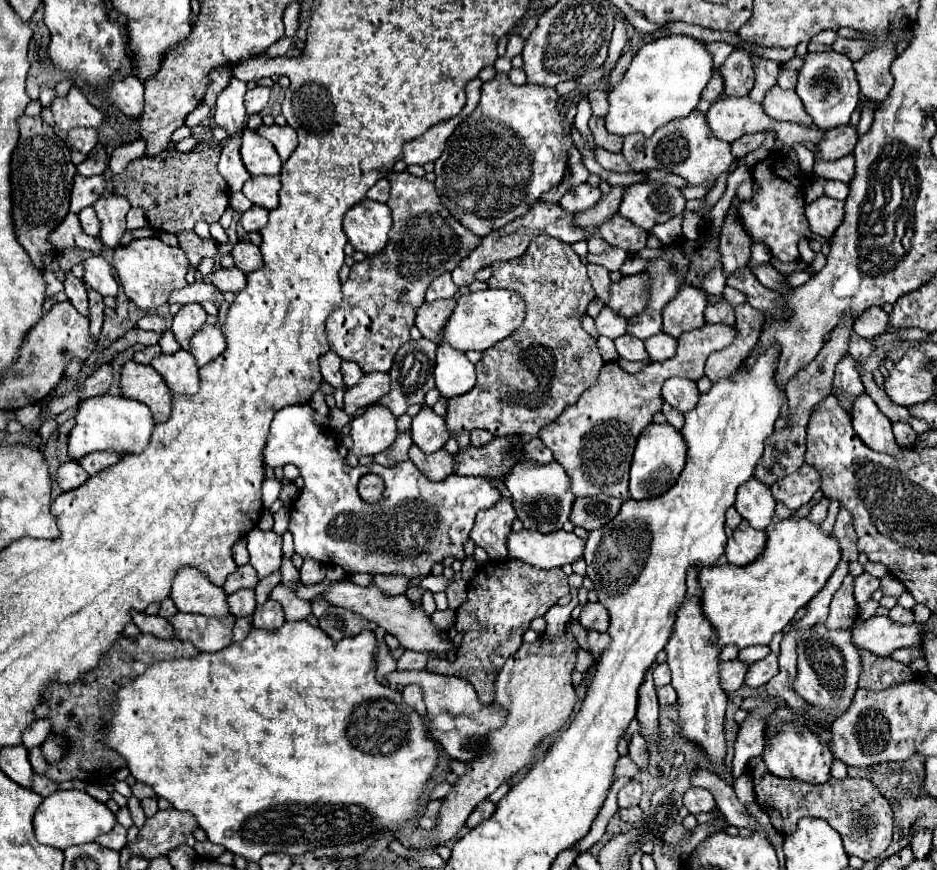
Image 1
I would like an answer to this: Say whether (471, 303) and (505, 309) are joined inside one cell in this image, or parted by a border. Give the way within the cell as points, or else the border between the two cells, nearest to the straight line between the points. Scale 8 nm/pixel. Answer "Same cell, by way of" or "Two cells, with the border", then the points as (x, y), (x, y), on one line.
Same cell, by way of (488, 306)

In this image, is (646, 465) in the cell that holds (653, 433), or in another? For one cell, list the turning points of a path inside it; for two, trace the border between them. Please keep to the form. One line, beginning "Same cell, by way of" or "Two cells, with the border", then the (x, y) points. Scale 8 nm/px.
Same cell, by way of (652, 450)

